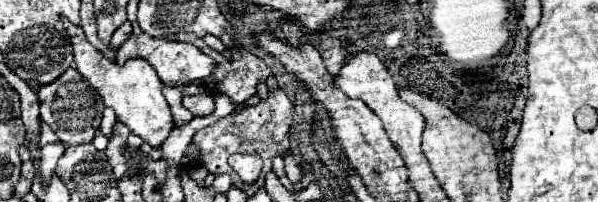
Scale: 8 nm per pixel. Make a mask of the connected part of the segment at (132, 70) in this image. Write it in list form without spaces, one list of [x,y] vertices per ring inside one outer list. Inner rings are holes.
[[[62,18],[62,22],[70,36],[76,70],[98,90],[98,94],[104,98],[104,104],[114,108],[120,122],[124,122],[134,134],[138,134],[150,146],[154,146],[154,148],[160,146],[166,140],[166,136],[170,134],[170,130],[174,128],[174,120],[172,120],[170,106],[162,94],[162,82],[160,82],[160,78],[156,78],[156,70],[152,70],[152,66],[148,66],[148,62],[144,62],[144,58],[130,58],[124,66],[120,66],[118,62],[106,58],[100,50],[96,50],[86,40],[86,34],[80,26],[76,26],[64,18]]]

